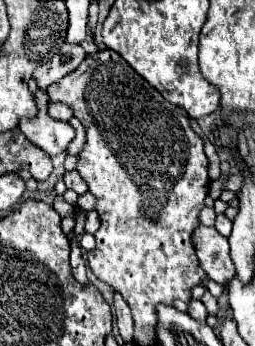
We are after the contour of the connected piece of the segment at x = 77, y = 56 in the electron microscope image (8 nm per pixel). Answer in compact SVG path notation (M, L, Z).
M64 43L50 63L44 63L34 71L34 79L42 89L46 89L52 83L60 81L62 77L66 77L68 73L72 73L84 59L86 59L86 51L80 45Z

